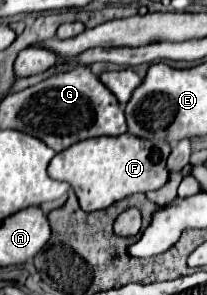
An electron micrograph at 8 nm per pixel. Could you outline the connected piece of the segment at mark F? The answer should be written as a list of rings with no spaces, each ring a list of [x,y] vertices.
[[[131,133],[119,137],[97,137],[71,145],[55,155],[49,163],[49,175],[57,181],[67,181],[79,197],[83,211],[101,211],[135,193],[157,191],[167,183],[167,157],[171,145],[165,141],[145,141]]]

